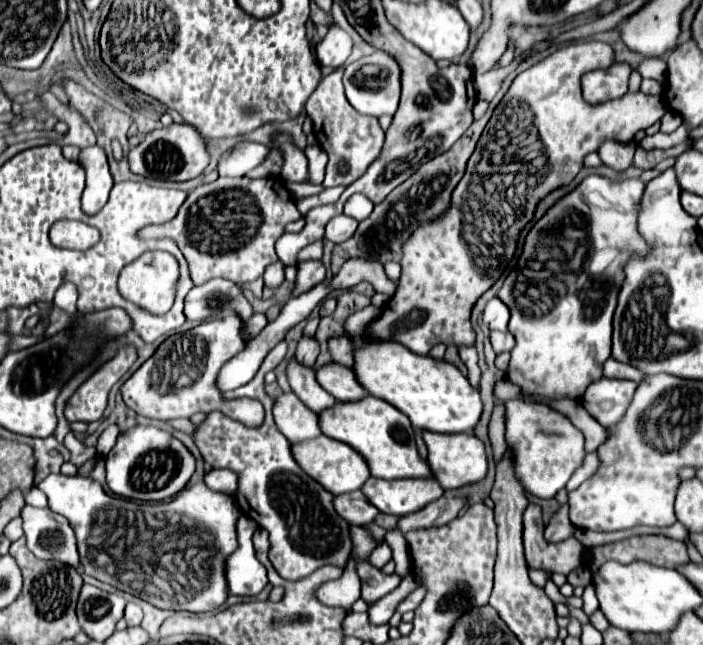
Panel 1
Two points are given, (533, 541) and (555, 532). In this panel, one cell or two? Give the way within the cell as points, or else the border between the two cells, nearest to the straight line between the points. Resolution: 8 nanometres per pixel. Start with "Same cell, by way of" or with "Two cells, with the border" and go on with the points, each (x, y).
Two cells, with the border (545, 527), (544, 539), (549, 544), (558, 544), (560, 543), (560, 541), (573, 537)

